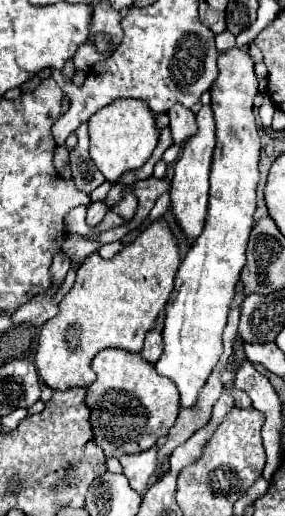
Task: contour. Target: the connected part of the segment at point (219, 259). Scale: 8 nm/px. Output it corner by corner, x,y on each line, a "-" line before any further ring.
234,48
230,52
222,52
218,56
220,74
210,88
212,94
212,110
216,118
216,150
214,150
214,164
210,172
210,202
208,214
202,234
196,238
194,246
188,250
186,258
182,260
176,278
174,290
166,302
166,318
164,318
164,354
154,364
160,376
170,378
178,392
180,392
180,408
194,408
202,388
206,386
214,366
222,356
222,330
226,326
228,308
234,298
234,288
240,276
242,266
246,264
246,244
252,230
252,214
256,210
256,186
260,182
258,160
260,160
260,136
254,118
254,98
258,94
258,80
254,76
254,64
250,54

